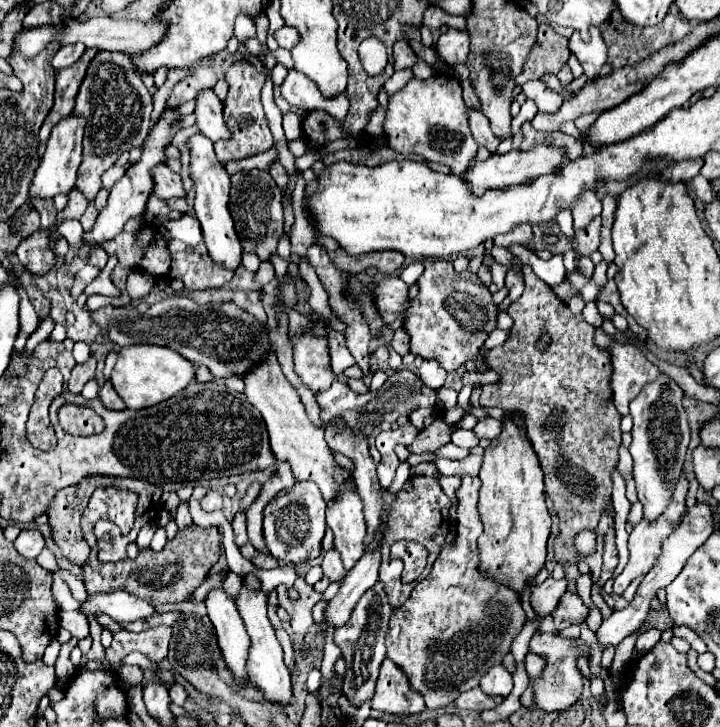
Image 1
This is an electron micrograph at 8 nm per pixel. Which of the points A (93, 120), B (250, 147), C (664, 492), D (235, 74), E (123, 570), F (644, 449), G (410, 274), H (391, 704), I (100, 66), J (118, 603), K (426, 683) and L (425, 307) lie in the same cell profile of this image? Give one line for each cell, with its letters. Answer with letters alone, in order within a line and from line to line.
A I
B D
C F
E
G
H
J
K
L

